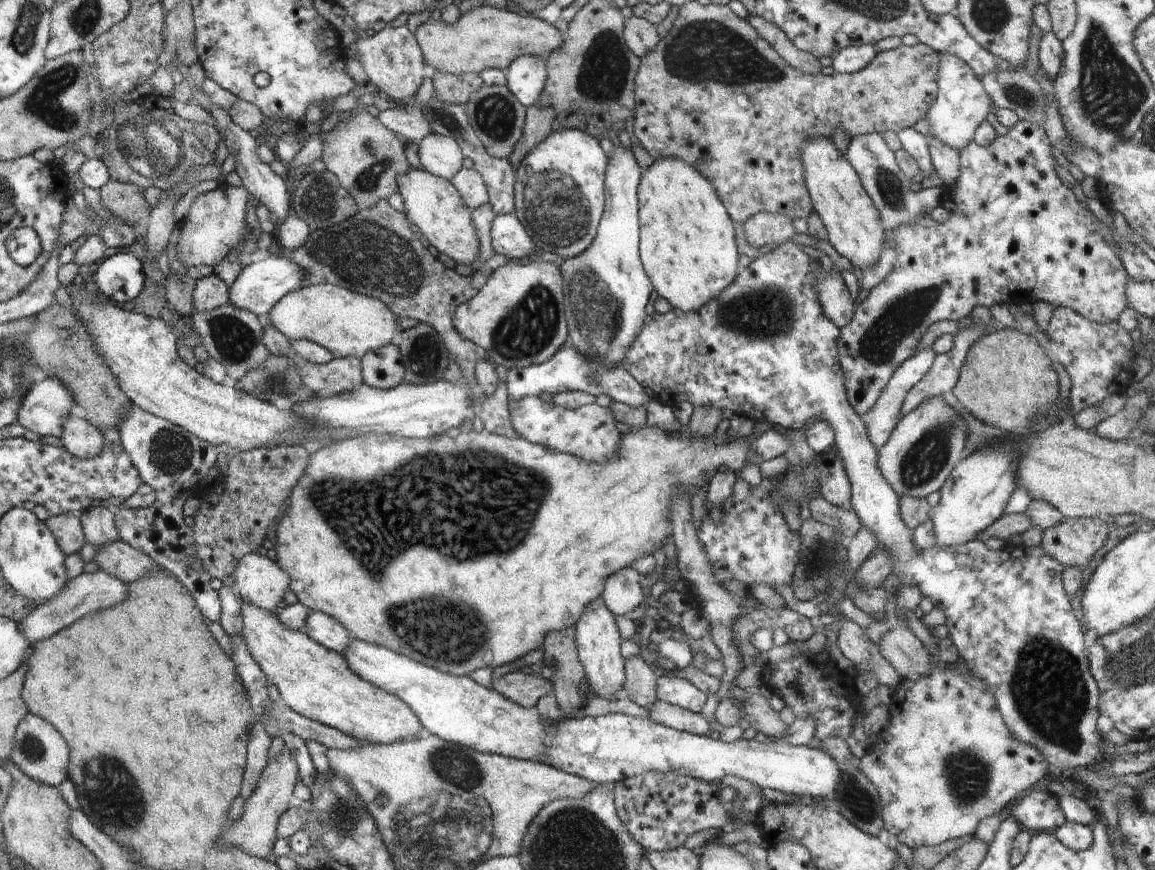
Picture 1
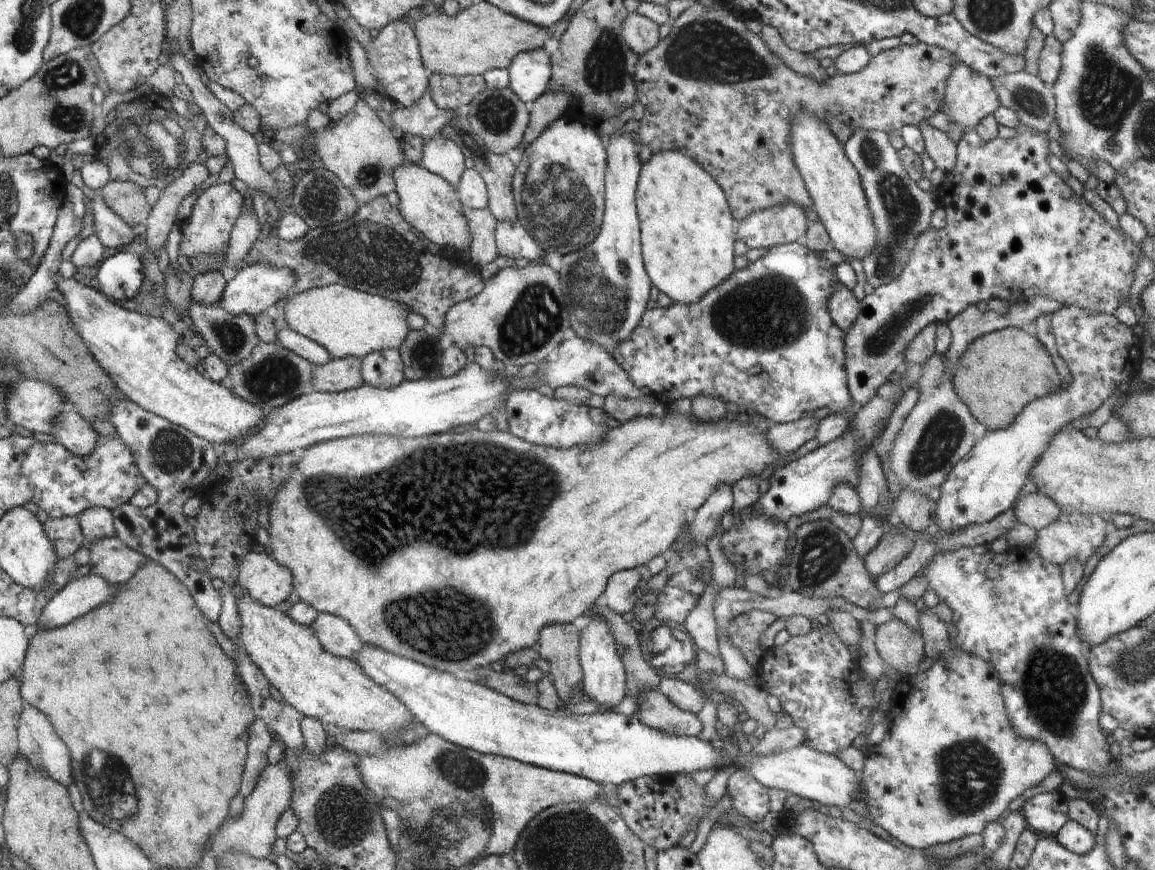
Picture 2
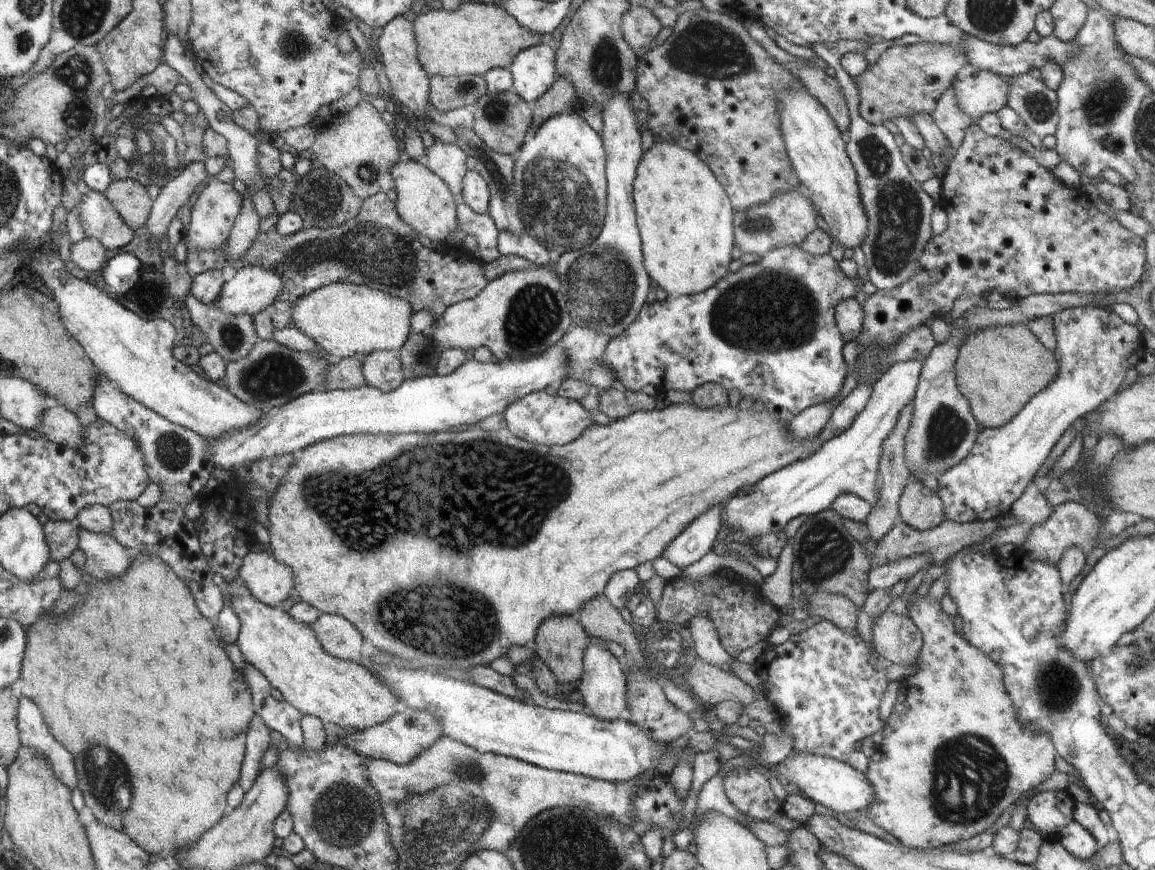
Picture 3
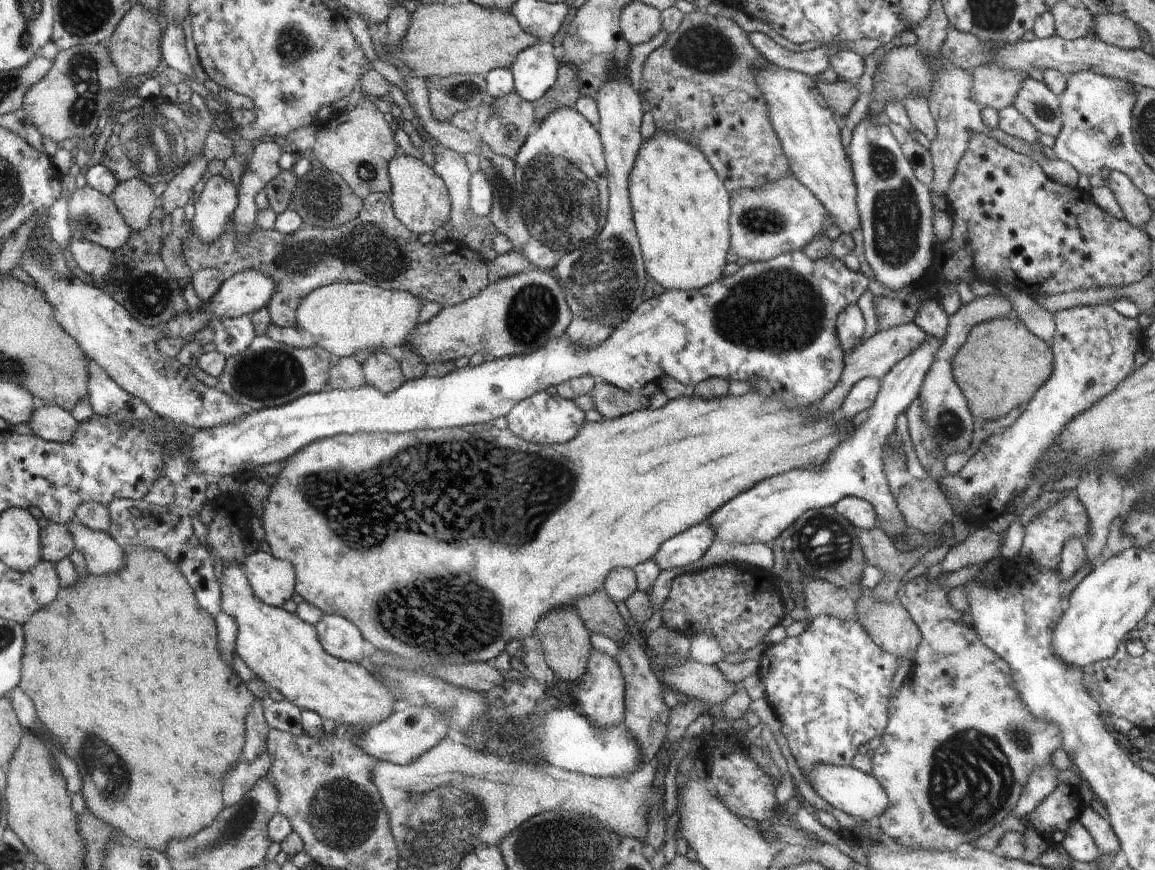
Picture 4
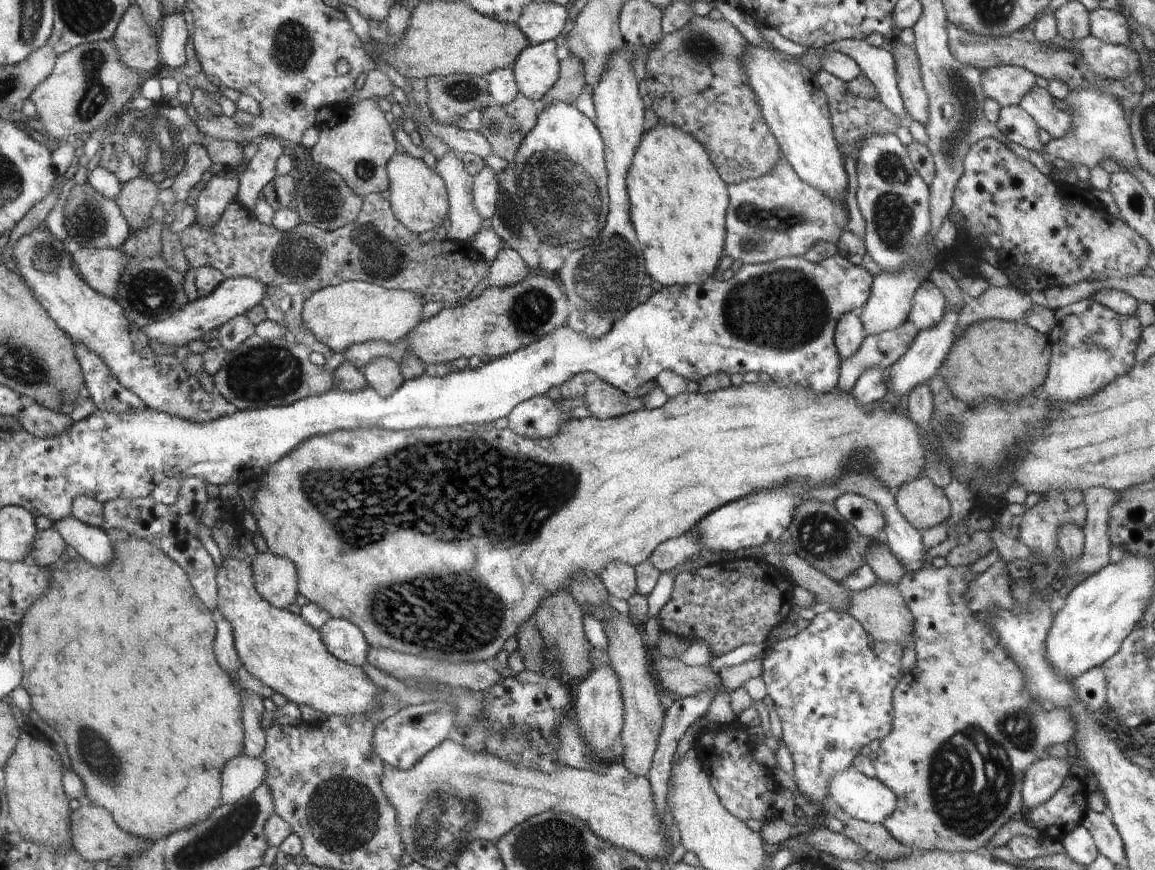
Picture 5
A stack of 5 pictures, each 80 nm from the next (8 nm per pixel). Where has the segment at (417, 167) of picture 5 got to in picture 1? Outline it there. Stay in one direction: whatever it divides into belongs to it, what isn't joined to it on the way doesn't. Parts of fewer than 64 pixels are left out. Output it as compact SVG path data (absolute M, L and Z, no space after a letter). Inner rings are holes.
M408 169L400 176L400 196L404 212L412 224L426 236L430 246L444 252L451 264L469 270L479 251L479 240L471 217L471 209L463 203L452 181L429 173L424 169Z

